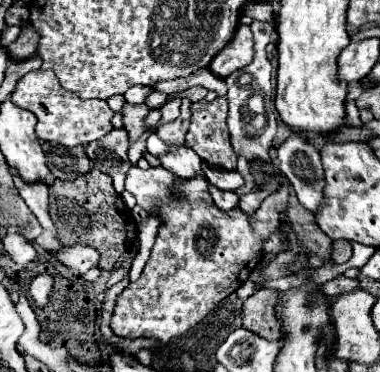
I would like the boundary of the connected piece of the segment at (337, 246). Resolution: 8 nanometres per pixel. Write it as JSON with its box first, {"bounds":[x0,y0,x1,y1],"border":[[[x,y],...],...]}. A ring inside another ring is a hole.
{"bounds":[330,240,352,264],"border":[[[336,240],[332,242],[332,252],[330,252],[330,260],[334,264],[342,264],[346,260],[350,260],[352,256],[352,246],[348,240]]]}

